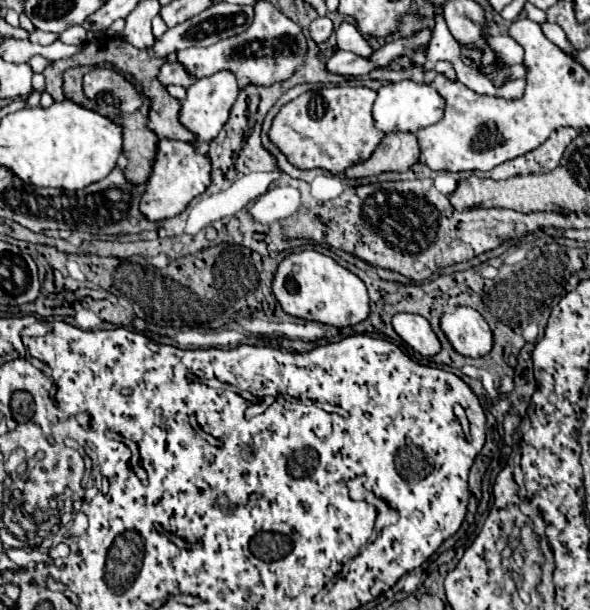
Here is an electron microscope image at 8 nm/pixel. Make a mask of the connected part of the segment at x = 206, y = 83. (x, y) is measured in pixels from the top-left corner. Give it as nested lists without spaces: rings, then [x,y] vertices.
[[[221,71],[221,73],[213,73],[209,77],[203,77],[187,89],[187,99],[181,105],[179,119],[187,129],[197,133],[197,143],[211,141],[217,137],[221,127],[229,119],[229,111],[231,111],[233,103],[237,101],[239,93],[241,93],[241,87],[237,83],[237,77],[233,77],[233,73],[229,73],[229,71]]]

